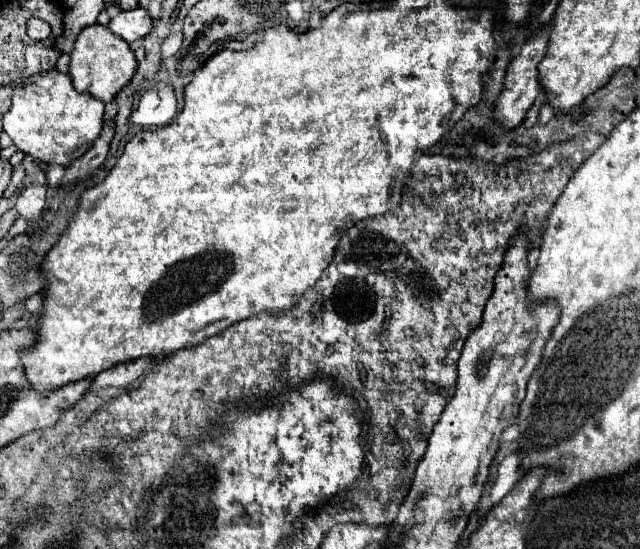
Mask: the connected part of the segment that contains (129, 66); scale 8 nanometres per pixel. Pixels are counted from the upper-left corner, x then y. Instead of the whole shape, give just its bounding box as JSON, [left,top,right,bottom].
[69,23,137,103]

